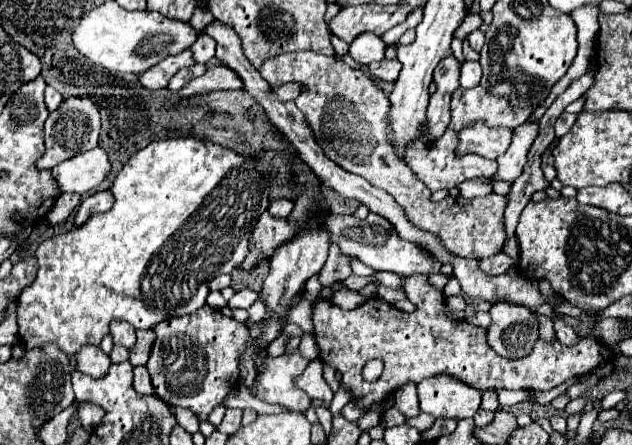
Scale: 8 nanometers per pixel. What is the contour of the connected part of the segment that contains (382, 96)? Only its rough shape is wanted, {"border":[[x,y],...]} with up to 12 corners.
{"border":[[336,56],[266,60],[324,154],[462,258],[506,240],[504,196],[432,202],[390,148],[390,100]]}

